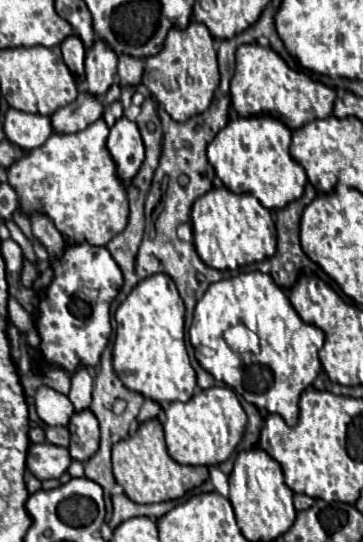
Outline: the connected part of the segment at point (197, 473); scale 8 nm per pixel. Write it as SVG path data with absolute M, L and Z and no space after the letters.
M158 419L144 421L134 435L120 439L112 447L112 465L116 483L122 485L124 493L134 503L160 503L160 501L180 499L186 491L202 485L208 479L208 467L180 465L168 455L162 423Z

